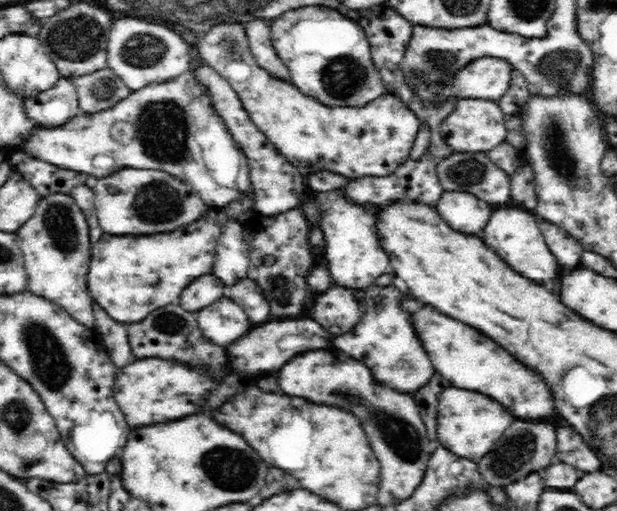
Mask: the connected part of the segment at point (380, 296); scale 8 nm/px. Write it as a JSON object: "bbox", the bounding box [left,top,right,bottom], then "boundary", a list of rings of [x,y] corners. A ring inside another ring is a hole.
{"bbox":[334,286,435,392],"boundary":[[[398,286],[368,288],[364,316],[350,332],[336,336],[334,342],[350,356],[370,362],[374,374],[382,381],[400,391],[416,392],[432,376],[435,368],[414,322],[414,311],[405,304],[407,296],[406,290]],[[368,344],[372,344],[372,350],[368,350]]]}

